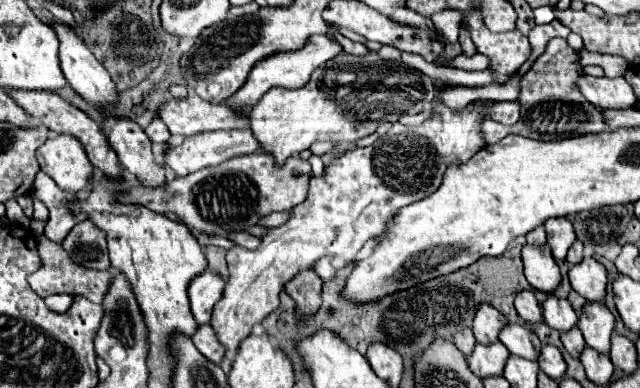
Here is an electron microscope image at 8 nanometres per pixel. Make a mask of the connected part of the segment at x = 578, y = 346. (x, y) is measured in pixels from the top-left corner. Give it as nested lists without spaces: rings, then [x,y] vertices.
[[[576,326],[572,330],[568,330],[568,332],[562,332],[562,344],[564,344],[566,352],[570,356],[574,356],[574,358],[578,358],[580,352],[584,350],[584,346],[586,346],[586,342],[582,338],[582,332]]]

